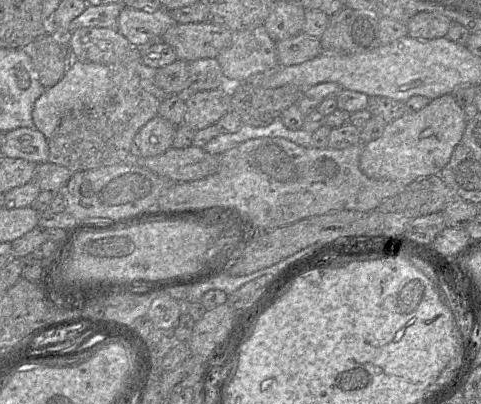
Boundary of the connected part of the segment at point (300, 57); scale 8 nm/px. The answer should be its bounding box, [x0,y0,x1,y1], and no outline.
[276,32,321,66]

